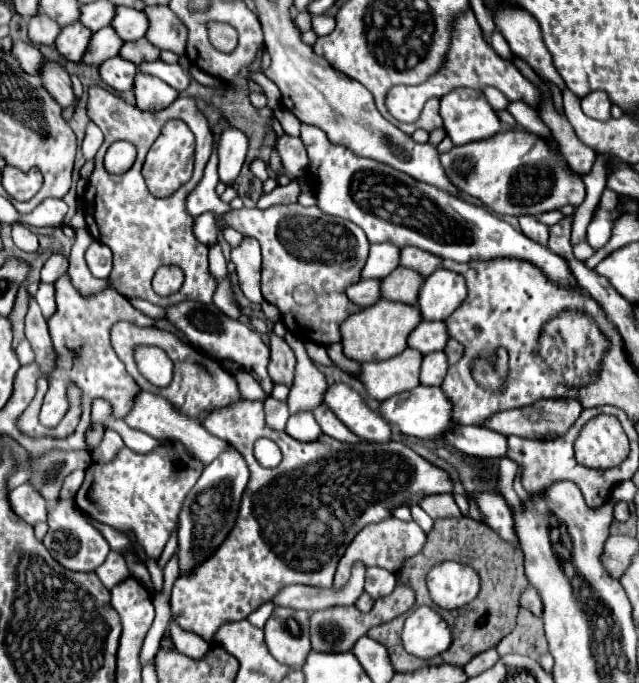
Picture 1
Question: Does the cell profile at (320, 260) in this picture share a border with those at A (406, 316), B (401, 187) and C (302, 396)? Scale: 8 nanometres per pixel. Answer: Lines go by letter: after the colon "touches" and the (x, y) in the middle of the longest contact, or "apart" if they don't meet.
A: touches (346, 319)
B: touches (346, 219)
C: touches (295, 336)

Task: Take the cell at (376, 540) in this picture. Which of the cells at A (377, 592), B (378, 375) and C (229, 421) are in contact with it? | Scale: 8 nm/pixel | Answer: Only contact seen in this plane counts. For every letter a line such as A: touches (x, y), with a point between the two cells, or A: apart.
A: touches (382, 568)
B: apart
C: touches (351, 542)

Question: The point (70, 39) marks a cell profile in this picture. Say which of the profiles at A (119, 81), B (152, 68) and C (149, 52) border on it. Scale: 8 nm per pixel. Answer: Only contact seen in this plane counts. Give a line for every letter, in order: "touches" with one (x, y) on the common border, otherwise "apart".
A: apart
B: apart
C: apart

